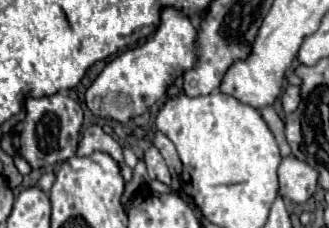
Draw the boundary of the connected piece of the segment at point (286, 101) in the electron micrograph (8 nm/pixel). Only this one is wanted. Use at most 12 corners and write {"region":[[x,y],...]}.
{"region":[[288,84],[282,94],[286,114],[300,104],[300,88]]}

